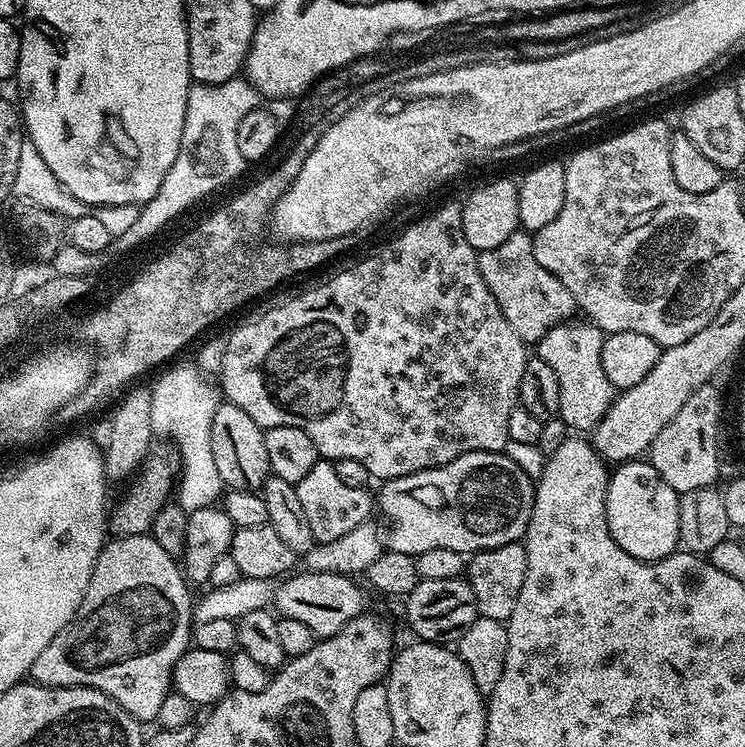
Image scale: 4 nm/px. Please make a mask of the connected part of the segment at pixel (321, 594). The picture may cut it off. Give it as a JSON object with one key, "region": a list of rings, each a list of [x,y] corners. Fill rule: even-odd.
{"region":[[[300,570],[276,584],[274,608],[283,619],[303,622],[318,638],[336,636],[365,611],[364,592],[356,583],[351,576]]]}

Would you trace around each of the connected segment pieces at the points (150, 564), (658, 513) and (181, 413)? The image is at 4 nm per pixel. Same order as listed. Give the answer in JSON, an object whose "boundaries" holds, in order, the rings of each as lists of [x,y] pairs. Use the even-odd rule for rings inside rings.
{"boundaries":[[[[150,534],[142,536],[116,536],[109,539],[104,545],[104,549],[98,554],[98,562],[94,566],[94,574],[90,574],[90,586],[86,586],[86,594],[70,622],[50,638],[50,646],[38,654],[34,662],[30,676],[37,684],[45,684],[51,688],[97,688],[102,690],[102,694],[109,696],[122,710],[126,710],[135,720],[150,722],[156,720],[158,710],[162,710],[162,702],[172,688],[172,671],[177,662],[182,658],[182,654],[188,651],[192,644],[192,629],[194,627],[194,596],[191,596],[190,585],[178,563],[177,557],[166,554],[158,542]]],[[[637,458],[621,463],[608,477],[606,522],[608,532],[636,560],[655,562],[677,551],[680,544],[678,506],[680,497],[654,470],[651,462]]],[[[195,363],[175,364],[165,367],[159,373],[161,376],[157,378],[156,385],[151,385],[150,422],[152,431],[157,437],[169,436],[170,439],[176,440],[176,448],[180,451],[178,503],[189,513],[213,507],[221,499],[226,488],[218,474],[210,444],[211,420],[218,405],[218,398],[216,398],[217,389],[215,387],[212,389],[204,381],[207,379]]]]}

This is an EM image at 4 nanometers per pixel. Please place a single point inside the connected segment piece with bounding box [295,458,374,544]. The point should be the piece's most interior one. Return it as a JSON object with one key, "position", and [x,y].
{"position":[333,508]}

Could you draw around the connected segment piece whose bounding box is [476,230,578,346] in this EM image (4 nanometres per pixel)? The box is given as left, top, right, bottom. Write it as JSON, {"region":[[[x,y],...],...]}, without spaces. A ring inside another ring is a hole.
{"region":[[[518,230],[506,238],[506,242],[501,242],[499,246],[494,246],[494,250],[486,250],[477,255],[478,270],[482,274],[482,282],[490,289],[490,294],[494,294],[494,302],[498,302],[498,310],[502,310],[502,318],[510,322],[514,334],[522,338],[525,345],[535,346],[540,339],[545,336],[556,324],[562,324],[573,319],[572,315],[577,315],[576,300],[546,270],[546,266],[538,266],[538,258],[534,258],[533,233]]]}

